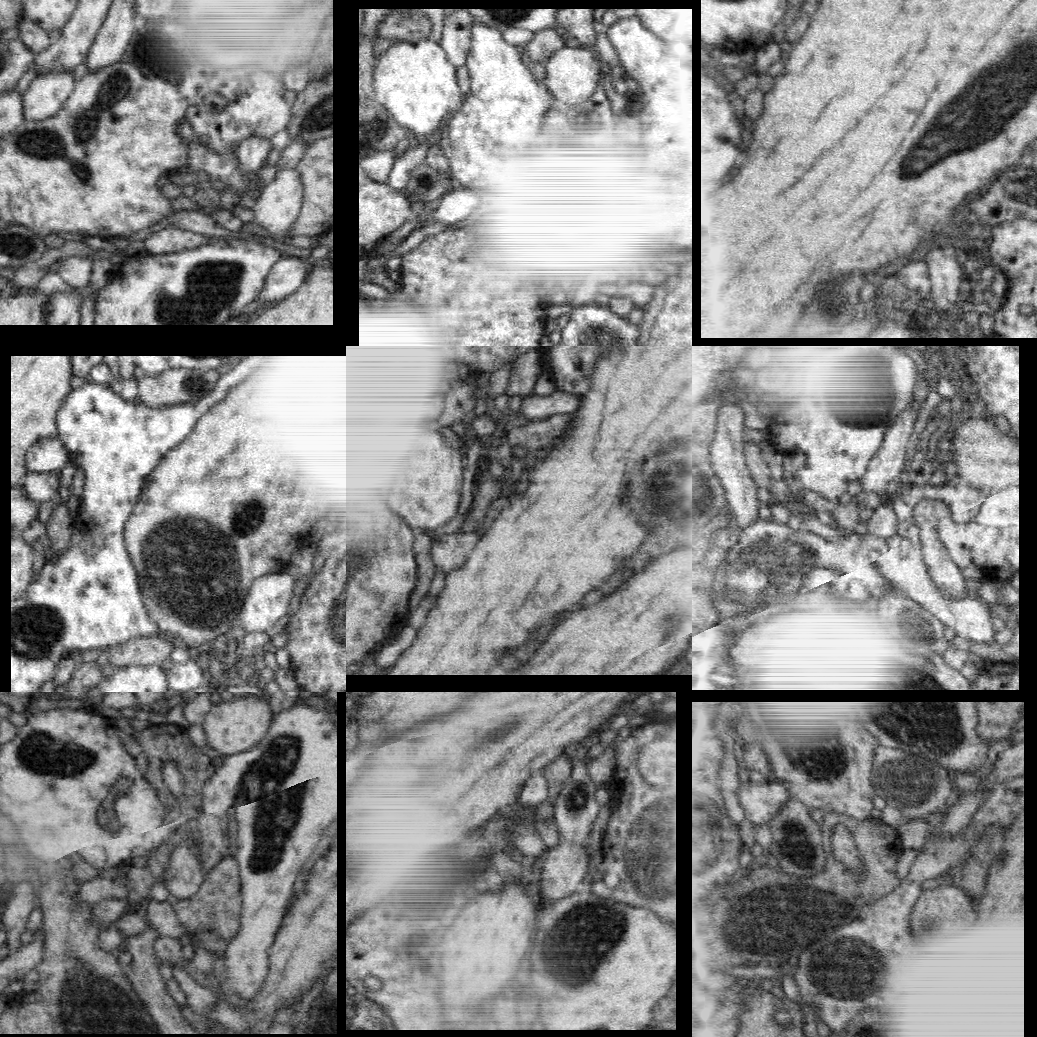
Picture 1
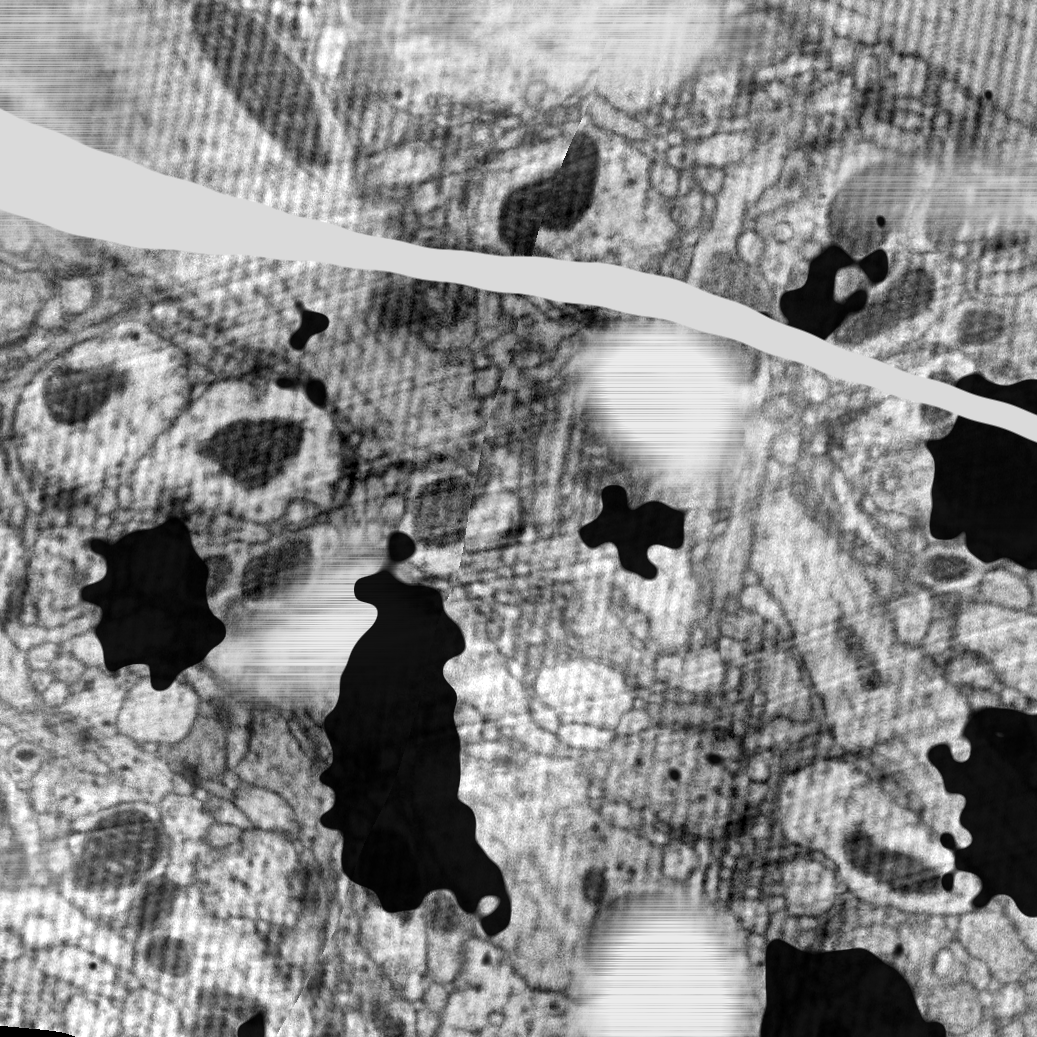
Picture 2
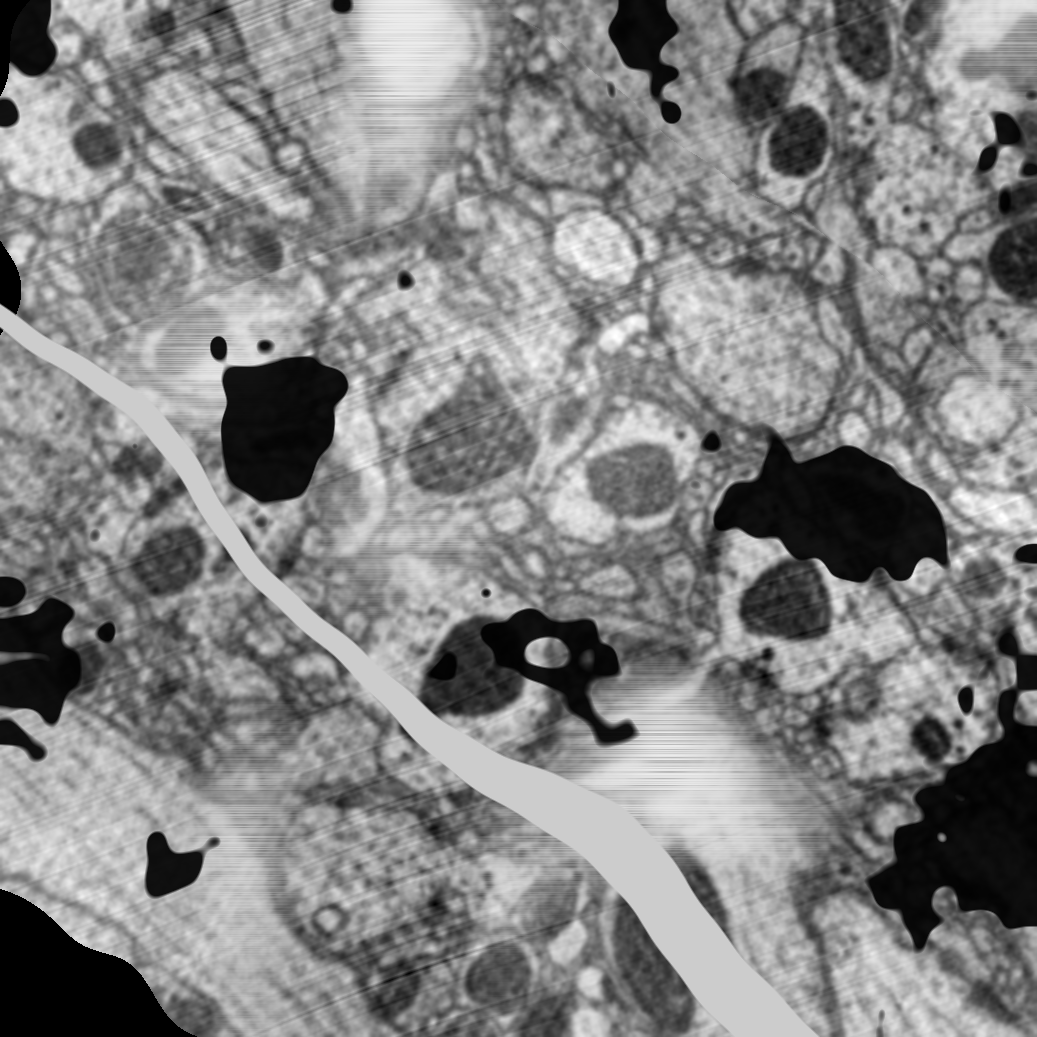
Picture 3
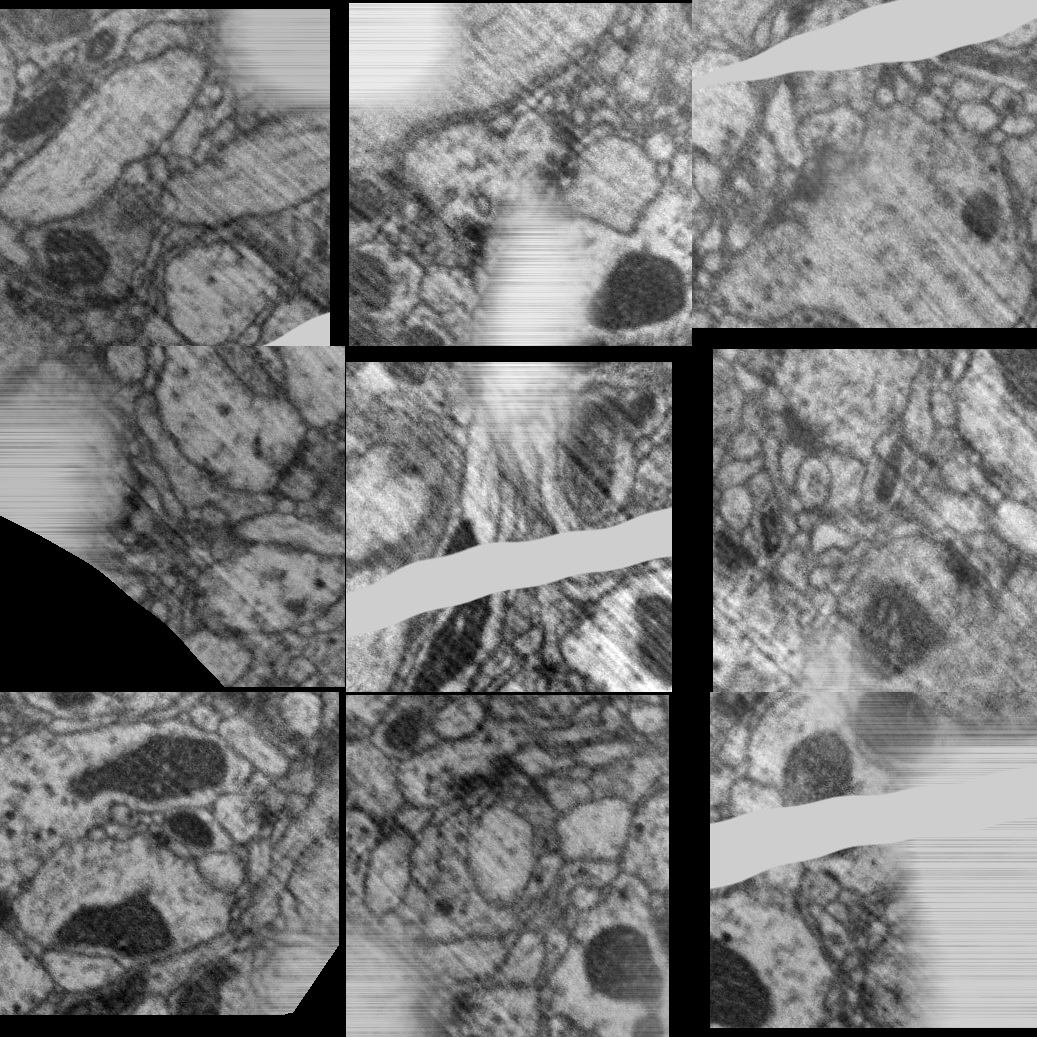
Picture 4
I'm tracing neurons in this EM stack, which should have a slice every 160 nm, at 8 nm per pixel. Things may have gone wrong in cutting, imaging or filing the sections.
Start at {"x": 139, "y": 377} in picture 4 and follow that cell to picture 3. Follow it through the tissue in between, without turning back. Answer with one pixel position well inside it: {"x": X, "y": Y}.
{"x": 889, "y": 819}

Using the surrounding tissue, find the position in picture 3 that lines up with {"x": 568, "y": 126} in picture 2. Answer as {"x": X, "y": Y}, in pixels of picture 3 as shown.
{"x": 388, "y": 778}

